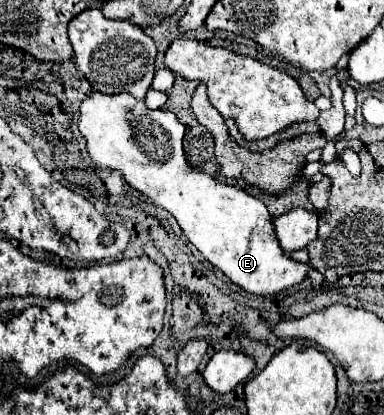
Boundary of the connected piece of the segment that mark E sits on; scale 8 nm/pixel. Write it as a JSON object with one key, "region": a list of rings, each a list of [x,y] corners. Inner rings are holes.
{"region":[[[94,90],[80,102],[78,130],[86,138],[86,150],[96,166],[122,172],[124,180],[132,188],[136,188],[140,194],[150,198],[156,206],[168,210],[178,220],[186,238],[202,252],[202,256],[246,292],[258,294],[258,296],[272,296],[308,278],[312,270],[308,264],[294,262],[286,254],[282,254],[280,244],[274,238],[274,226],[264,202],[256,200],[254,196],[246,194],[236,186],[222,184],[214,180],[210,174],[202,174],[188,166],[182,150],[182,138],[186,128],[176,118],[176,114],[168,110],[150,110],[146,108],[144,100],[136,100],[132,98],[132,94],[126,94],[126,92],[102,94]]]}

